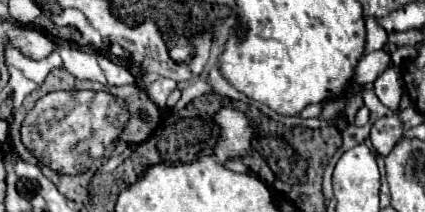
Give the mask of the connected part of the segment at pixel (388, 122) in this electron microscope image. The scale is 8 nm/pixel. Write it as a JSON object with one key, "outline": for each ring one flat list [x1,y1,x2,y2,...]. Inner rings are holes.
{"outline":[[394,113,392,117,380,117,370,129,370,141,378,155,388,155,392,147,402,139,402,135,404,135,404,125,398,113]]}

